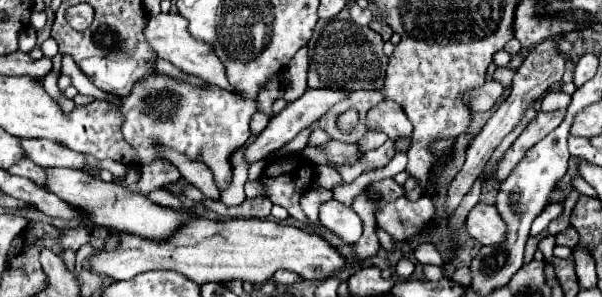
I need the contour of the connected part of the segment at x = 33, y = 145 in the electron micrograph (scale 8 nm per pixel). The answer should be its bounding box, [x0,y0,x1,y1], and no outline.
[19,138,99,176]

